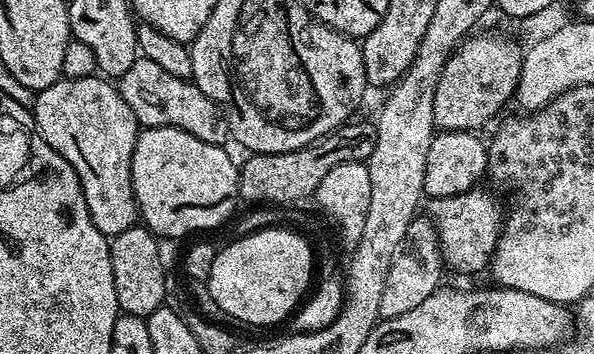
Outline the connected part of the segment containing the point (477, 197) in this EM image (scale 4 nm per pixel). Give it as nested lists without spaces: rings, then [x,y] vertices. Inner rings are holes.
[[[475,185],[459,195],[443,199],[427,198],[424,203],[425,214],[438,230],[438,247],[442,251],[443,264],[462,275],[474,275],[489,268],[504,226],[504,211],[498,208],[497,201],[488,192],[480,188]]]

